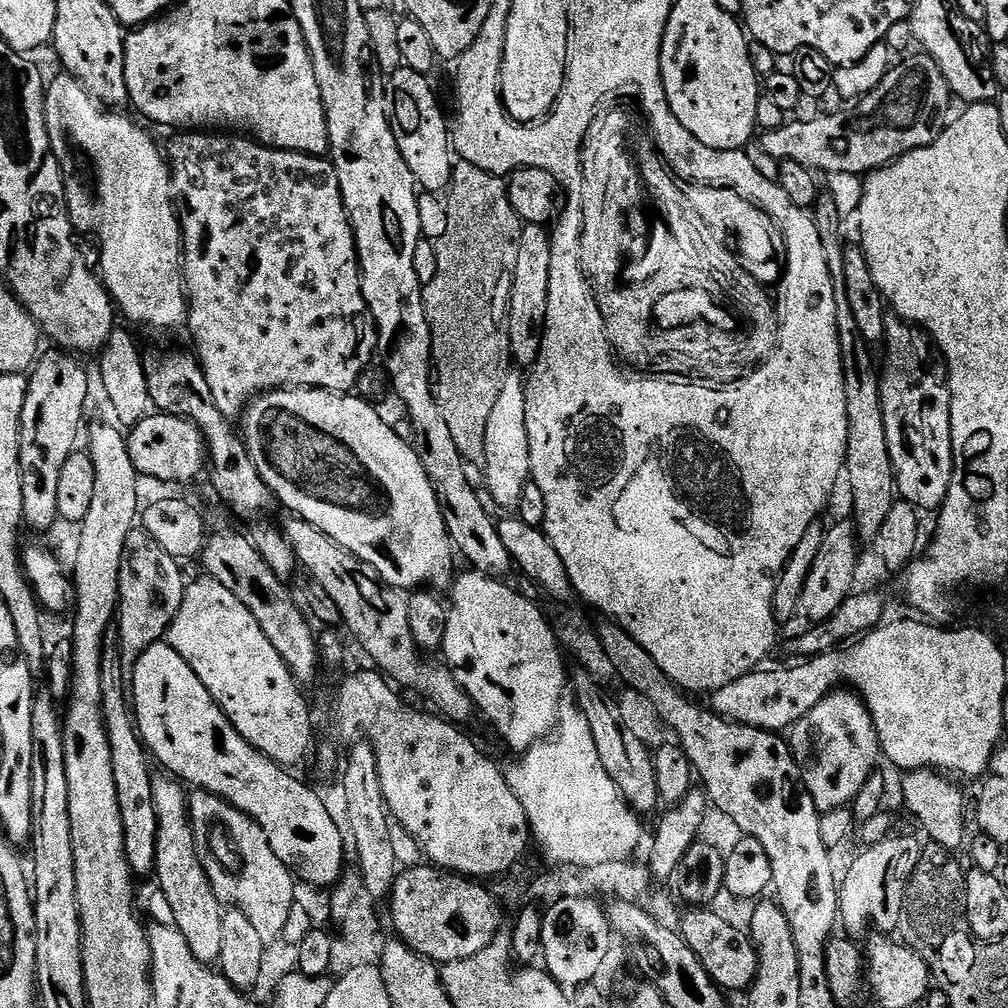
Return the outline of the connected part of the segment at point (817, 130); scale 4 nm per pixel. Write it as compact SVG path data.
M919 55L897 68L889 67L877 88L859 97L849 112L820 116L805 124L788 122L781 128L765 131L765 154L773 156L776 162L793 160L817 173L845 172L848 176L863 177L908 152L929 148L945 130L948 107L954 104L954 97L938 62L930 55Z

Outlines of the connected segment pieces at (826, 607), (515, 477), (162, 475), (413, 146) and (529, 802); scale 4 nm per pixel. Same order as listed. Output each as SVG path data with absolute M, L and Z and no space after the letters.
M852 518L840 520L833 528L829 527L825 531L822 550L818 550L818 558L810 570L810 578L806 580L800 599L801 609L805 613L808 611L809 621L828 620L848 601L848 597L853 595L855 572L862 561L860 547L862 541L856 529L856 521Z
M521 371L509 372L486 426L486 446L484 447L486 486L493 500L491 503L508 510L504 512L517 509L525 484L531 479L529 434L526 431L525 383Z
M149 414L127 433L126 439L130 458L141 477L149 476L152 480L173 480L176 484L184 484L194 479L203 468L205 471L204 436L188 420L177 416Z
M400 67L390 76L390 115L398 150L402 150L402 158L406 158L406 166L410 166L417 185L425 193L440 194L451 185L454 152L450 147L450 124L444 121L430 80L427 75Z
M567 712L557 719L553 731L517 759L517 764L503 769L504 777L526 810L535 847L537 844L547 852L551 865L596 867L629 861L642 838L641 817L602 766L584 713Z

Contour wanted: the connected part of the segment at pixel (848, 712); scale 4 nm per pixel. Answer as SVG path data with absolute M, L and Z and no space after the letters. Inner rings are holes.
M852 690L829 692L826 698L822 698L822 702L818 702L818 706L814 706L814 710L810 710L797 724L792 725L790 747L804 778L804 787L808 789L821 812L851 805L862 786L865 786L866 780L878 768L876 759L879 761L882 756L874 718L868 705Z

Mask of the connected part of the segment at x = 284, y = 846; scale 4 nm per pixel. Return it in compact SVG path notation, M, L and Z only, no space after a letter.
M159 642L149 646L145 653L142 654L134 670L134 690L131 696L134 701L134 720L138 725L139 735L142 737L143 743L146 745L147 751L153 756L156 755L156 760L161 764L159 766L165 773L171 774L176 780L183 782L190 786L193 784L193 789L200 792L208 792L210 795L219 797L223 803L232 805L240 813L244 813L248 818L252 819L254 823L265 831L266 838L270 842L270 850L274 850L274 854L278 854L280 861L292 872L293 877L305 880L308 884L313 884L316 888L331 889L336 881L340 879L342 873L345 871L344 865L344 840L346 844L346 836L343 832L340 833L340 828L336 825L336 820L332 817L330 809L324 805L324 800L312 788L307 788L302 781L296 776L291 776L287 767L277 764L271 760L266 753L262 753L251 745L250 742L242 736L235 728L235 726L228 720L227 714L216 704L210 691L199 680L198 675L190 668L186 661L184 661L167 642Z

